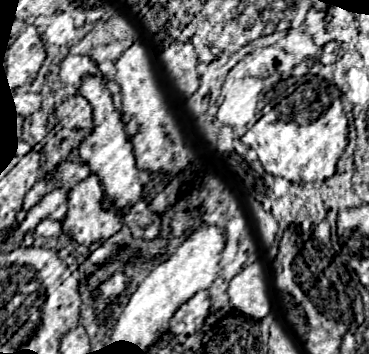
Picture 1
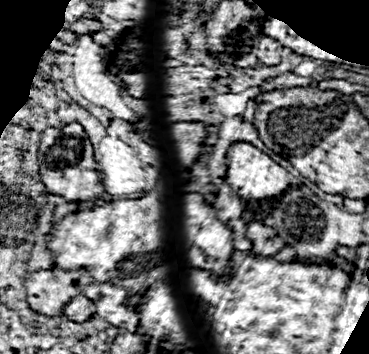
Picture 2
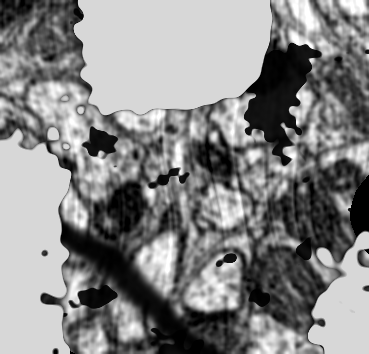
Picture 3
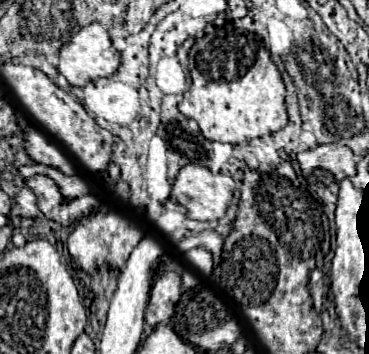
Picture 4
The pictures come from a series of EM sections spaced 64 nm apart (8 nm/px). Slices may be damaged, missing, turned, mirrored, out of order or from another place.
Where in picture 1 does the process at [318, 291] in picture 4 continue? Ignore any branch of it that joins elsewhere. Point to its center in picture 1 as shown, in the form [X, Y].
[348, 353]

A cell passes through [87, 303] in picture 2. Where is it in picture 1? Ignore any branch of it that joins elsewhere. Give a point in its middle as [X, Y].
[75, 114]

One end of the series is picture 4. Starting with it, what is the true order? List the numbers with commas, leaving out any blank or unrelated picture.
4, 1, 3, 2

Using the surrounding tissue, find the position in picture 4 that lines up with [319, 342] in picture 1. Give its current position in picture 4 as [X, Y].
[289, 279]

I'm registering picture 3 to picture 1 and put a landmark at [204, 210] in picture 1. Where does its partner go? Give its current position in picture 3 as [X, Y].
[145, 231]

